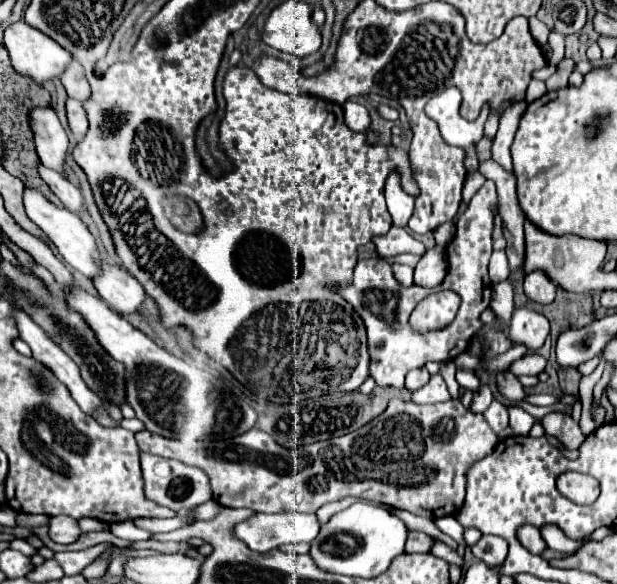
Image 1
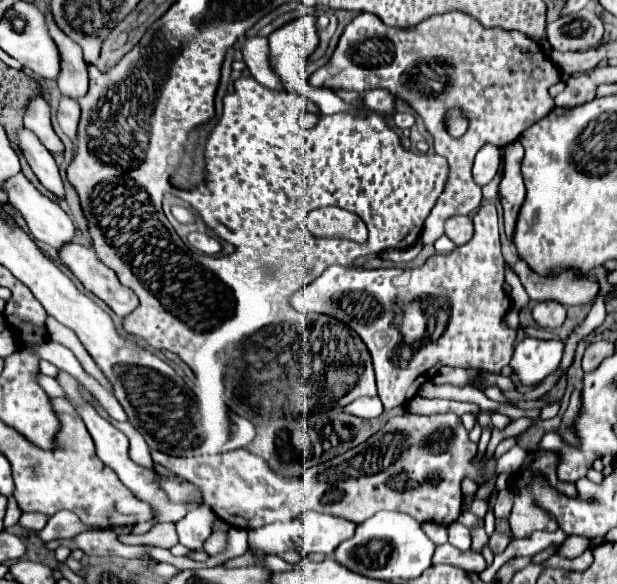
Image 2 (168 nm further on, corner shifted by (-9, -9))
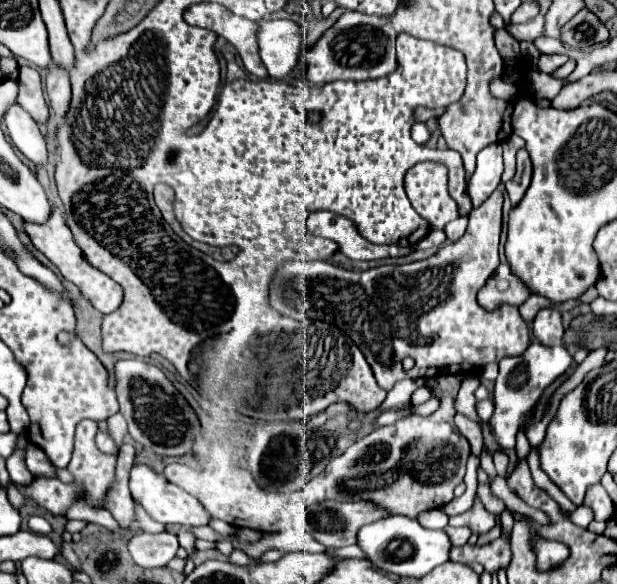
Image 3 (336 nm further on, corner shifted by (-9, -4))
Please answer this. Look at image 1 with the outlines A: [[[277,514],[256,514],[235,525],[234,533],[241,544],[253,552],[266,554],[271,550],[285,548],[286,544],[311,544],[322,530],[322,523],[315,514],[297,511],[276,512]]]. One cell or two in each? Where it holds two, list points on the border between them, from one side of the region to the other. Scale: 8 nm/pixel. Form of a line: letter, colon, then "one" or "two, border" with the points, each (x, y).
A: one

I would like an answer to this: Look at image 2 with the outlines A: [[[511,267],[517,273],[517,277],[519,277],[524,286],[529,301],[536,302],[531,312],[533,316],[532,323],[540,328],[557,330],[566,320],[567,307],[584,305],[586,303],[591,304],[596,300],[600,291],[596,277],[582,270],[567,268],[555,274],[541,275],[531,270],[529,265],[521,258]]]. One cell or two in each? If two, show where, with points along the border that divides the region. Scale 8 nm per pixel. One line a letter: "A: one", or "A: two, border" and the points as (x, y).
A: two, border (536, 303), (550, 299), (560, 302), (566, 308)

